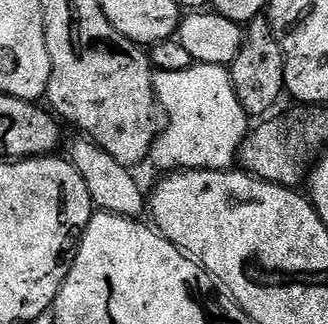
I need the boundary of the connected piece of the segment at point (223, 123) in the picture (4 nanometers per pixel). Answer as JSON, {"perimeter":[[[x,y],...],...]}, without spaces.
{"perimeter":[[[194,62],[187,70],[157,72],[153,78],[153,92],[169,125],[158,131],[149,151],[150,161],[166,164],[169,170],[202,168],[219,172],[234,167],[241,143],[250,131],[251,120],[243,106],[239,106],[239,98],[235,98],[228,67]]]}

